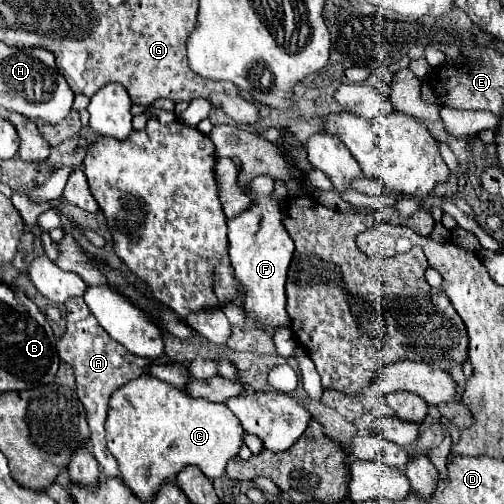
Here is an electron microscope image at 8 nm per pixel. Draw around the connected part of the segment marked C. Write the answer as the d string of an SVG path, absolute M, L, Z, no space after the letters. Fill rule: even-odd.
M150 374L114 390L108 400L106 446L118 460L120 474L130 490L152 500L160 484L176 478L186 466L198 466L210 480L224 476L226 462L238 454L242 440L240 420L224 406L204 398L192 398L186 390L178 390Z

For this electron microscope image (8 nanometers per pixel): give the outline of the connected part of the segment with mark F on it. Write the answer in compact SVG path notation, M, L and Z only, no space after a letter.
M256 176L252 180L252 190L254 190L252 206L240 216L228 220L228 240L230 240L228 256L238 286L238 296L232 300L232 304L244 308L250 320L256 320L268 330L276 330L282 326L290 326L290 316L286 312L284 284L294 252L294 242L282 228L284 204L272 196L274 180L270 176Z

